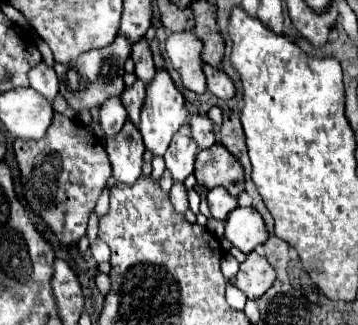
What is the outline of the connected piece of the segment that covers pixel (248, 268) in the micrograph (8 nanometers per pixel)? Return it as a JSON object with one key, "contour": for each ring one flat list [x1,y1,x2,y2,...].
{"contour":[[250,252,240,264,236,278,236,288,240,288,248,300,258,300,274,282,274,268,268,260,256,252]]}

